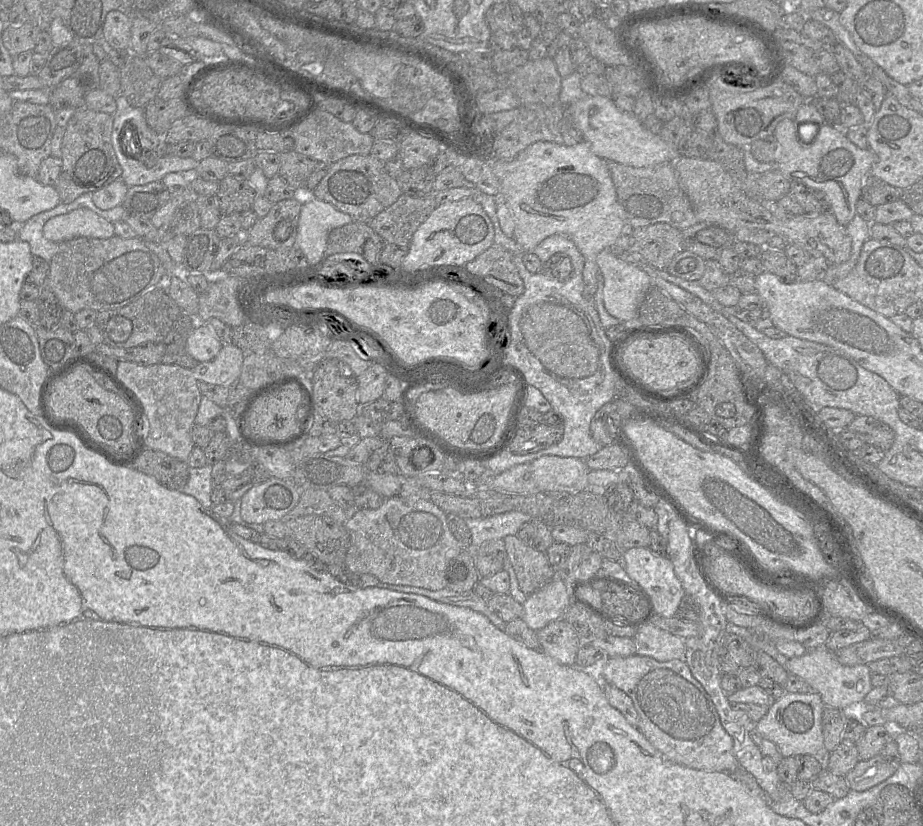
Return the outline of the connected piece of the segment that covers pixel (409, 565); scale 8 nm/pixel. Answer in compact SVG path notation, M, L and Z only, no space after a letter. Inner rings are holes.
M427 495L384 499L377 509L360 509L345 522L345 527L350 535L350 547L344 566L352 574L370 574L388 584L432 591L444 589L449 565L463 550L449 528L447 514L430 501Z

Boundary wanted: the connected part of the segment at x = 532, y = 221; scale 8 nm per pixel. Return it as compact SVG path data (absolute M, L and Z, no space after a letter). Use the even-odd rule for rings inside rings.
M582 140L573 146L551 142L529 145L512 160L490 160L500 181L500 197L509 207L515 222L513 239L524 252L532 252L544 239L552 235L570 238L587 260L595 260L603 250L616 242L626 231L626 217L618 203L608 163L598 157L588 142Z

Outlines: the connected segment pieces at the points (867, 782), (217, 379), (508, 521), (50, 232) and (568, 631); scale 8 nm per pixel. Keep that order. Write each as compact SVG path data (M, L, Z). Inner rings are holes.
M881 755L860 760L846 775L851 790L865 791L893 775L901 763L891 763Z
M223 343L220 352L215 358L197 363L193 369L194 377L198 382L229 387L239 381L245 355L246 353L233 343Z
M511 511L464 520L471 533L471 549L474 551L485 542L516 536L519 529L532 518L523 512Z
M79 208L67 214L49 219L44 227L46 239L63 243L76 237L107 239L115 235L114 223L87 208Z
M563 619L553 621L536 631L541 650L565 666L575 666L581 639Z

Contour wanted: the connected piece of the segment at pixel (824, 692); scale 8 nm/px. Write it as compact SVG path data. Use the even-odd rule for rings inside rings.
M827 648L807 650L800 656L786 661L785 668L789 674L794 674L805 680L813 692L820 695L826 707L843 709L852 703L863 701L866 694L872 689L872 672L868 665L845 666L841 664L835 654Z

